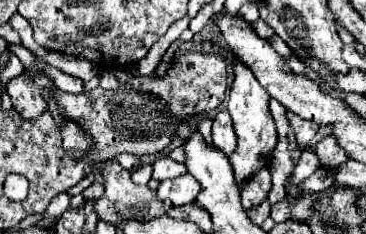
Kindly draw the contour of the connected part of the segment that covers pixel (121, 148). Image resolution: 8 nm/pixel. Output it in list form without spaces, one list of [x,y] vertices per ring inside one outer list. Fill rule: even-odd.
[[[187,51],[175,57],[173,63],[175,65],[167,67],[167,71],[159,77],[133,75],[117,91],[105,91],[101,87],[81,95],[55,91],[55,99],[63,113],[95,135],[95,151],[89,155],[91,161],[109,159],[119,153],[157,155],[173,141],[179,125],[189,123],[191,117],[207,115],[223,103],[229,75],[227,57]]]

